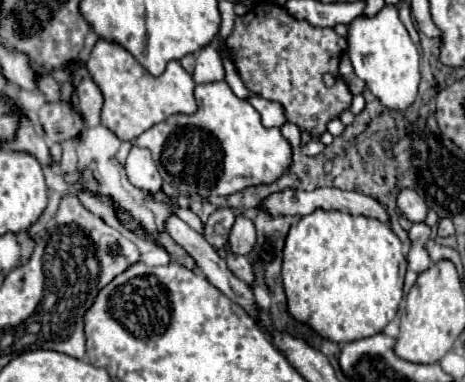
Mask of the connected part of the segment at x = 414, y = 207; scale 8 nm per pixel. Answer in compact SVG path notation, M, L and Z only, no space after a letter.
M401 190L397 198L397 208L401 210L401 216L405 216L409 222L423 222L427 218L427 204L415 190Z

